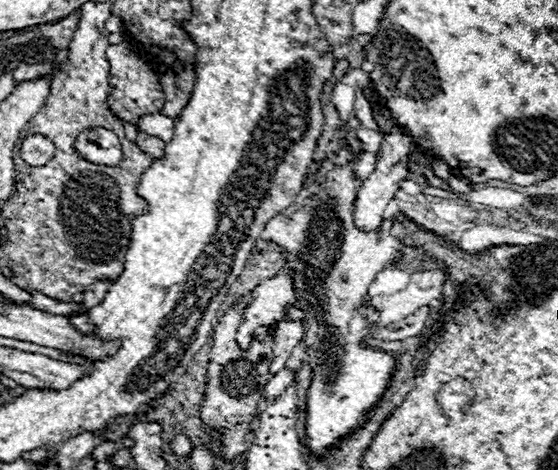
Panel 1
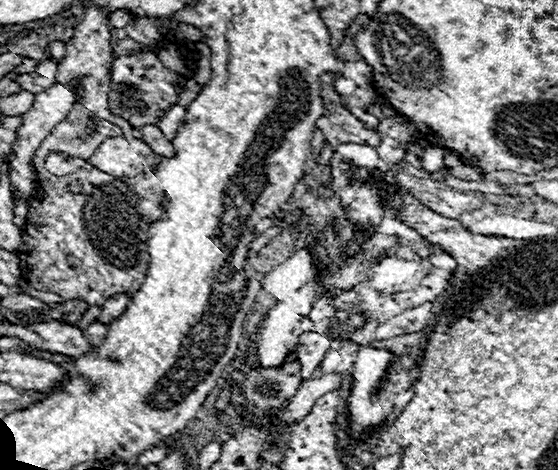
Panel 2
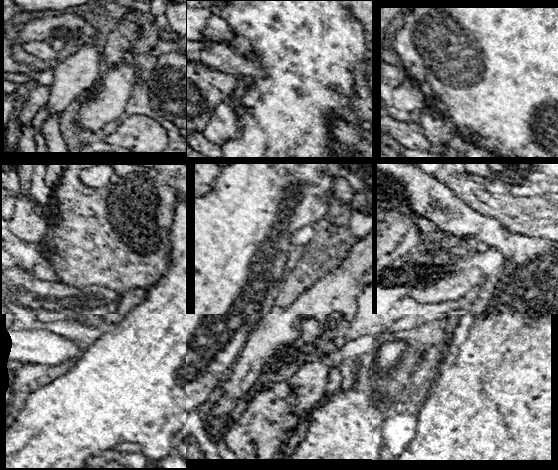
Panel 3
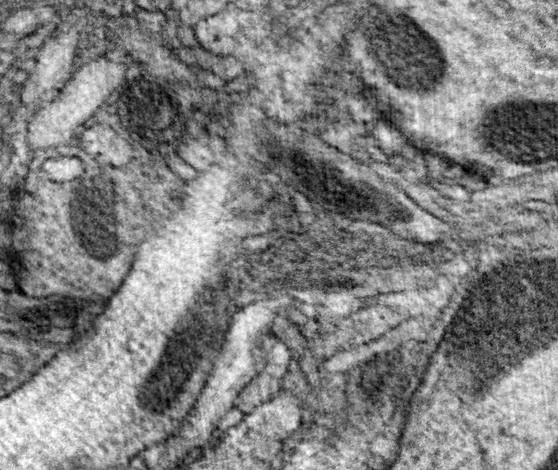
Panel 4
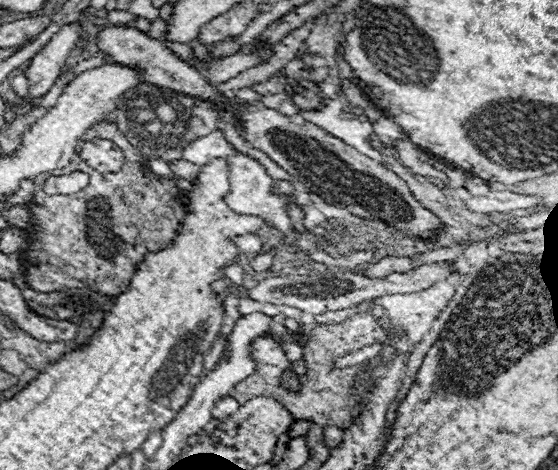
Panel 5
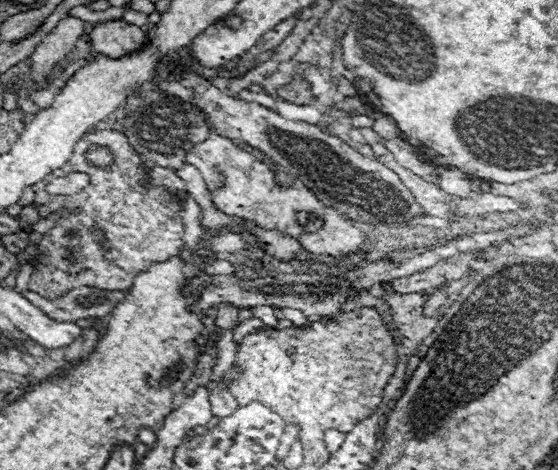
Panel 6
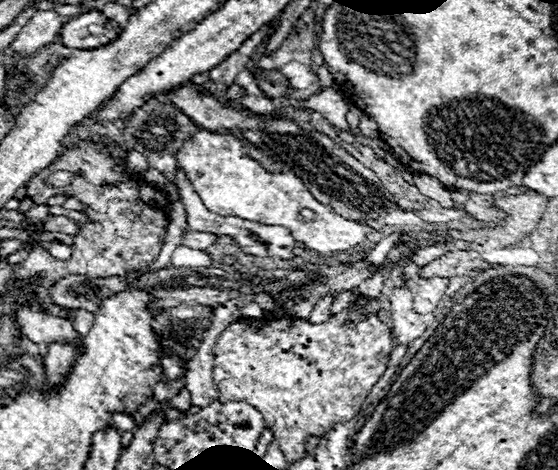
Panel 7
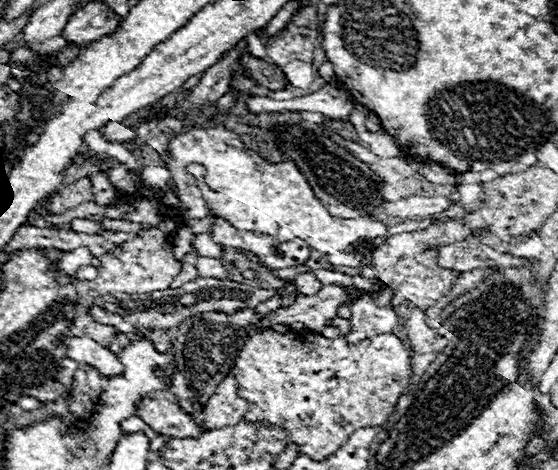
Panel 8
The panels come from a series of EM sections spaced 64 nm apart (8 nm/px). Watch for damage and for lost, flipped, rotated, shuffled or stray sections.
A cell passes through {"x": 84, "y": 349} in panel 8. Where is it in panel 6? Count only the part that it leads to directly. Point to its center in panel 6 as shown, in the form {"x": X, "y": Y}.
{"x": 50, "y": 334}

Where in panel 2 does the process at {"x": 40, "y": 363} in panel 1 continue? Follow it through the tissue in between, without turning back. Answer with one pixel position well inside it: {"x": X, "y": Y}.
{"x": 20, "y": 372}

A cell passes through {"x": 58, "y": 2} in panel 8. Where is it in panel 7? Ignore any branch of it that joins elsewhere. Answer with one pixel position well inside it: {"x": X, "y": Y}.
{"x": 46, "y": 26}

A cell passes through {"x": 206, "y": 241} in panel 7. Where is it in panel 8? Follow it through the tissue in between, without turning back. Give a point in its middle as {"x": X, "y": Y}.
{"x": 206, "y": 246}

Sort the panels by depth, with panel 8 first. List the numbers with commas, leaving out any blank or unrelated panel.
8, 7, 6, 5, 4, 3, 2, 1

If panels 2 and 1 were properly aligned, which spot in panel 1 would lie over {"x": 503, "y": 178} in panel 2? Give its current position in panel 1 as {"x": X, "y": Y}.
{"x": 489, "y": 190}

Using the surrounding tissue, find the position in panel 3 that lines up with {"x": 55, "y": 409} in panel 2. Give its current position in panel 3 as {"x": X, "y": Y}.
{"x": 83, "y": 386}

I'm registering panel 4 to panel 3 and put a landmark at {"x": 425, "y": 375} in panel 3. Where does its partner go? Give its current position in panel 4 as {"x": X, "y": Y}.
{"x": 407, "y": 398}

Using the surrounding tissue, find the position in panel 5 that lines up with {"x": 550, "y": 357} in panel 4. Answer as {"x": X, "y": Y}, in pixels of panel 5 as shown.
{"x": 548, "y": 352}

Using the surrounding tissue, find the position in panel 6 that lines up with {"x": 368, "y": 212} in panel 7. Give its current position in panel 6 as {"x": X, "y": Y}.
{"x": 378, "y": 216}

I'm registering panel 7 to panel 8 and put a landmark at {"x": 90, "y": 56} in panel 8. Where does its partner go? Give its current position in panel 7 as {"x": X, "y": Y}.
{"x": 82, "y": 59}

